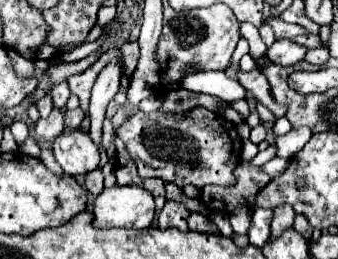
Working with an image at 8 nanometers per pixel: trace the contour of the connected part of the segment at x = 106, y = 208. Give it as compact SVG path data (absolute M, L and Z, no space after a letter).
M141 186L103 188L93 202L95 228L149 228L153 216L153 194Z

